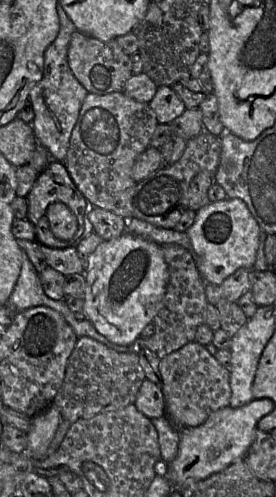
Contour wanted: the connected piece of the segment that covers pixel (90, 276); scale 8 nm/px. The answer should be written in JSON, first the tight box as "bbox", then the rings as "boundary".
{"bbox":[83,232,168,346],"boundary":[[[124,232],[121,236],[102,241],[88,256],[88,266],[84,272],[86,288],[83,296],[85,319],[106,339],[121,346],[132,345],[144,327],[152,320],[160,308],[168,282],[168,267],[162,248],[157,243]]]}

